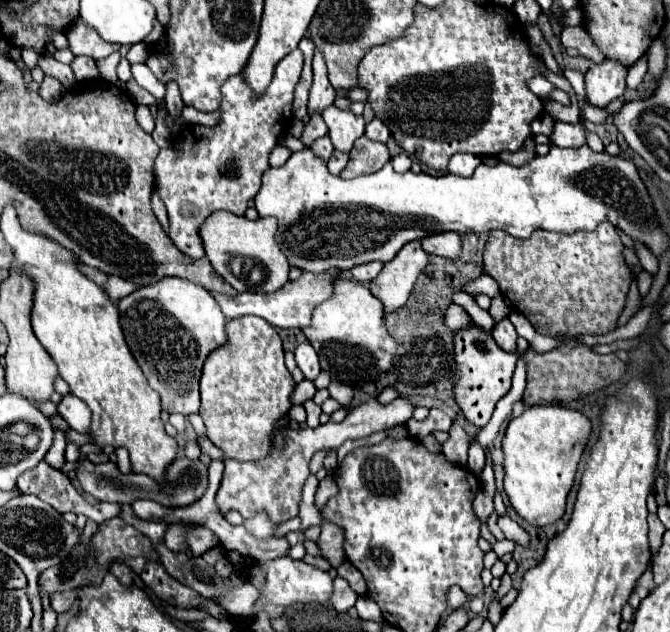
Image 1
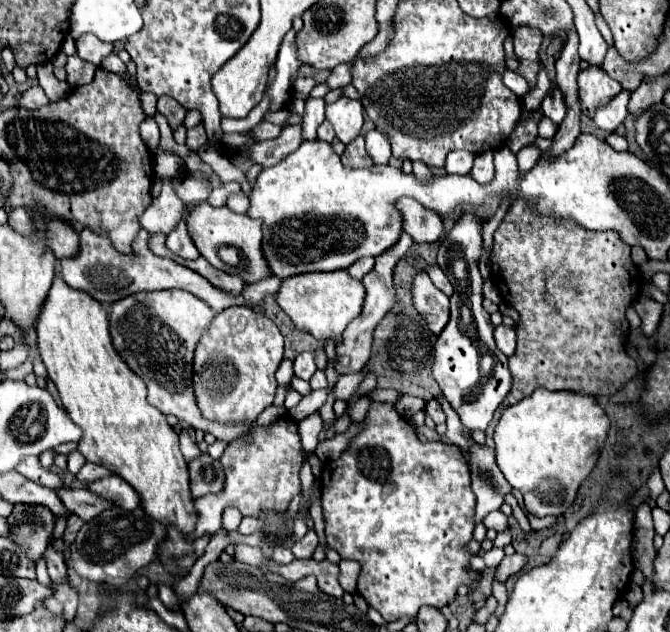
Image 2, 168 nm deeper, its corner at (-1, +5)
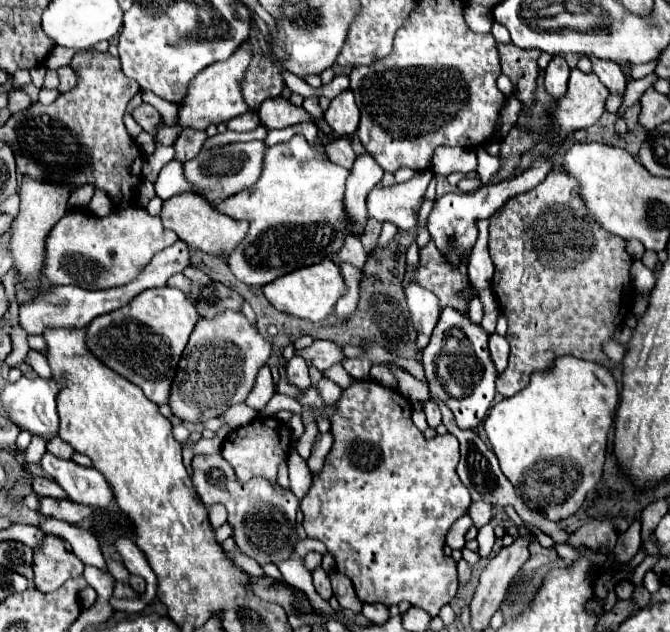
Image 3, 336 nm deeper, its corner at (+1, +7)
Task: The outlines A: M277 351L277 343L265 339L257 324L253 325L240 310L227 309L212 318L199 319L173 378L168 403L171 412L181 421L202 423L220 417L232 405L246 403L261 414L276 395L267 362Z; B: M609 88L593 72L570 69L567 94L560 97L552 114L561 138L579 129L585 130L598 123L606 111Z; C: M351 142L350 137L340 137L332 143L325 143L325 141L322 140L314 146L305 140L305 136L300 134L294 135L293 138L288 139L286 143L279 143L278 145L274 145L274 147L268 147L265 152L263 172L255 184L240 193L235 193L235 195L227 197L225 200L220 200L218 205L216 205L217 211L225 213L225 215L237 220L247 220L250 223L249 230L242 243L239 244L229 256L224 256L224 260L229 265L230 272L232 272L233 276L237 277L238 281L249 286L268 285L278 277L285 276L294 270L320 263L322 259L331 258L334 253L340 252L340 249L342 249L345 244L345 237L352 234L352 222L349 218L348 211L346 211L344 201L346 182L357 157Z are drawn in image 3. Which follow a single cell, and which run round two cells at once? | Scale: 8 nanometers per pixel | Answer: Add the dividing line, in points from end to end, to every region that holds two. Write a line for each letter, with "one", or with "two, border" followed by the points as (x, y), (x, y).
A: two, border (266, 364), (256, 374), (252, 390), (246, 396), (245, 402)
B: one
C: two, border (326, 143), (325, 151), (327, 157), (333, 163), (350, 170)

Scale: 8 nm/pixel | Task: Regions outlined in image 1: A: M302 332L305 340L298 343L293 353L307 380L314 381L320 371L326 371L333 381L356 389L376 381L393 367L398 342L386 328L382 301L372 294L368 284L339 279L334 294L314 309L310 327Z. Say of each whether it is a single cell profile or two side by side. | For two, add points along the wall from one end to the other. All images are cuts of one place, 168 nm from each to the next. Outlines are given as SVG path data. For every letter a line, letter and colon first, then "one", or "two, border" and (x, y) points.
A: two, border (305, 339), (309, 341), (317, 354), (321, 370)

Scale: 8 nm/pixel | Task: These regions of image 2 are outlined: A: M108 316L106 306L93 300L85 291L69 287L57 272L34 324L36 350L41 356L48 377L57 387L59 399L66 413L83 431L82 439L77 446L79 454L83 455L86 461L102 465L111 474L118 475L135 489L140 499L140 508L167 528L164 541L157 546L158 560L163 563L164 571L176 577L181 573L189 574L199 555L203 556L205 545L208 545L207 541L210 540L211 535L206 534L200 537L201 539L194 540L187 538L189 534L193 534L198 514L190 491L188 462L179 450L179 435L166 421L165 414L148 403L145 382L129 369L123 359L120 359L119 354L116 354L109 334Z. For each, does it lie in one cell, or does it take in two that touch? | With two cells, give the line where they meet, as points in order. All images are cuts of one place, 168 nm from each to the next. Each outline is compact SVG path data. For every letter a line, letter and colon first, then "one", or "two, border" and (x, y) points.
A: one

